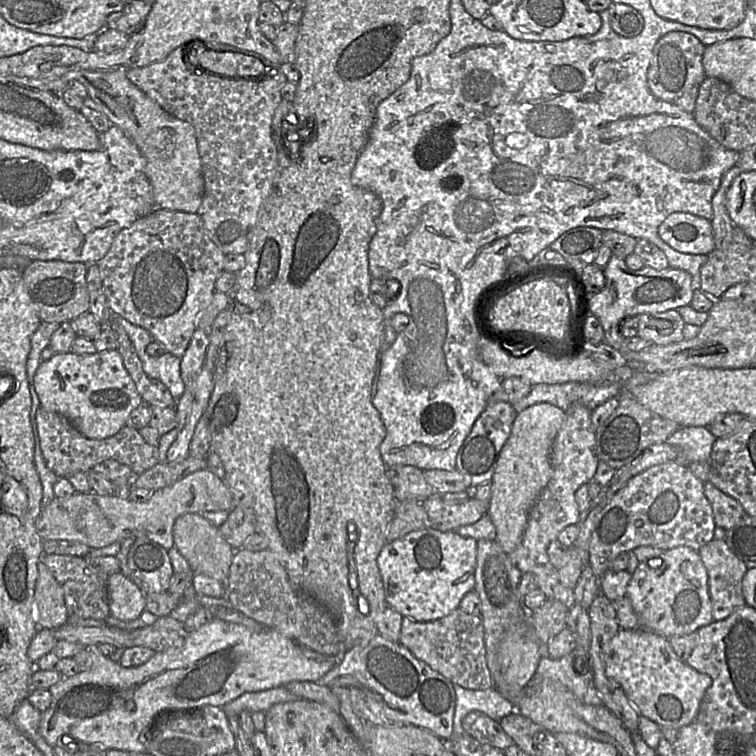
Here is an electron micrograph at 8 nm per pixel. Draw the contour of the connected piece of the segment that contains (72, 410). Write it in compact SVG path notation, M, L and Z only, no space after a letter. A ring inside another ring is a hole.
M117 349L94 354L58 353L51 359L41 362L34 376L33 387L42 409L65 417L89 439L100 440L115 435L125 426L130 413L143 403Z

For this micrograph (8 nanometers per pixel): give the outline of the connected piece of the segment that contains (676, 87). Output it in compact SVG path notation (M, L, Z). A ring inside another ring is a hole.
M672 31L662 36L653 48L647 71L647 81L651 92L657 98L674 103L686 91L696 87L707 77L702 65L706 46L694 35Z

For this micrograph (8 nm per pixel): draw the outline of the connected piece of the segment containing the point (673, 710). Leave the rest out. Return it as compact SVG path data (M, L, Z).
M619 629L604 646L603 658L606 676L617 683L639 715L655 722L661 729L679 729L696 718L700 703L712 679L682 662L673 651L667 638L646 629Z

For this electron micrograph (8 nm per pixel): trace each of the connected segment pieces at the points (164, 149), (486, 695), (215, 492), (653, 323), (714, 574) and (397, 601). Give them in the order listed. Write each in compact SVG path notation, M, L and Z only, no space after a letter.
M127 66L119 67L112 71L80 69L67 72L61 78L67 78L67 84L72 80L82 83L87 89L88 97L97 103L111 122L121 128L137 146L145 158L144 170L152 186L153 197L157 208L197 213L202 202L205 184L195 129L189 122L180 120L166 112L134 85L126 76L126 72L129 69L131 68Z
M458 684L454 686L456 707L454 714L453 734L443 741L462 735L462 720L471 711L479 711L499 721L504 716L516 711L511 700L505 698L497 689L490 687L485 690L465 689Z
M208 469L197 470L172 485L154 491L151 498L144 502L134 502L124 494L100 496L93 491L74 493L70 497L57 498L42 509L36 520L35 528L40 538L45 540L68 540L85 544L90 549L99 549L115 542L134 537L147 537L149 540L169 550L174 546L173 525L175 520L186 513L203 513L208 511L229 511L234 507L234 498L225 481Z
M677 310L638 315L637 336L655 345L667 346L684 340L685 322Z
M717 528L715 538L702 546L697 552L708 574L708 588L713 619L715 621L724 620L734 610L746 605L742 590L742 581L748 567L729 549L724 539L718 539Z
M411 531L386 543L377 557L387 605L417 622L437 620L459 607L464 595L475 587L477 540L454 531Z

